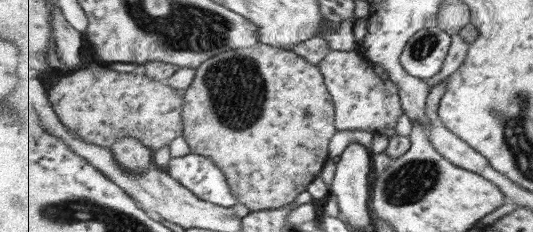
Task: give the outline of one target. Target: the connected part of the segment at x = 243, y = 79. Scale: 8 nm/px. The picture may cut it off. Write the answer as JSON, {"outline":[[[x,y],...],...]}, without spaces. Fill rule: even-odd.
{"outline":[[[260,42],[253,47],[223,52],[218,56],[209,58],[197,68],[194,83],[184,92],[184,105],[182,105],[183,138],[190,148],[190,153],[206,156],[206,158],[216,162],[218,168],[222,168],[227,174],[233,195],[239,200],[239,203],[249,208],[250,212],[269,211],[294,202],[304,190],[308,191],[310,184],[320,176],[324,164],[330,159],[330,148],[328,147],[330,147],[330,141],[334,135],[339,131],[332,94],[326,86],[325,76],[322,74],[321,68],[318,65],[310,64],[308,60],[304,60],[302,56],[298,56],[293,51]]]}

